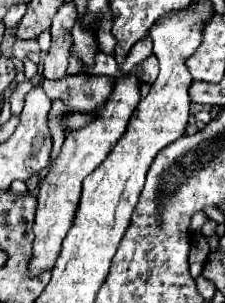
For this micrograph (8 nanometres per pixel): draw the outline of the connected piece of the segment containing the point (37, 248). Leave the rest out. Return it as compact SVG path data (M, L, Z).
M136 74L116 78L114 98L110 98L110 102L106 102L106 108L96 112L96 120L66 136L62 152L54 160L54 166L50 168L48 176L42 180L40 190L38 190L38 210L36 210L36 220L34 220L34 242L32 242L32 258L28 264L28 276L40 276L46 270L48 272L54 270L62 240L66 238L66 234L74 222L78 204L80 204L82 180L110 154L114 144L126 132L128 120L130 120L136 104L140 102L138 88L140 88L140 78Z

